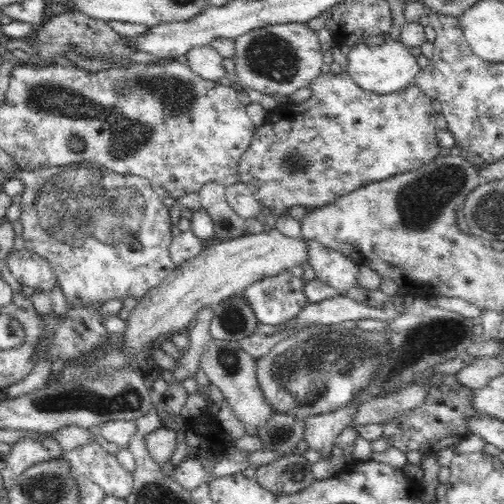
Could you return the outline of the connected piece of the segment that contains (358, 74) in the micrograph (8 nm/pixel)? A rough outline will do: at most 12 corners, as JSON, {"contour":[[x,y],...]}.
{"contour":[[388,33],[351,46],[345,72],[362,90],[415,84],[416,58]]}

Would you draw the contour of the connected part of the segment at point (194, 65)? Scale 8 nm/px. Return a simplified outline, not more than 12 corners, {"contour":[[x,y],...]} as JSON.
{"contour":[[212,46],[186,56],[198,76],[217,83],[226,77],[223,58]]}

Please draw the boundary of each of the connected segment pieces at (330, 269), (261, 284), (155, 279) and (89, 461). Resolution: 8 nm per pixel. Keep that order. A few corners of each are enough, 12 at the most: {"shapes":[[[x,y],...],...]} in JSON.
{"shapes":[[[306,240],[316,278],[346,296],[362,287],[360,266],[336,249]],[[286,269],[241,295],[260,324],[294,319],[307,300]],[[96,161],[20,169],[25,249],[69,308],[174,270],[170,209]],[[96,441],[63,455],[107,496],[126,498],[133,472]]]}

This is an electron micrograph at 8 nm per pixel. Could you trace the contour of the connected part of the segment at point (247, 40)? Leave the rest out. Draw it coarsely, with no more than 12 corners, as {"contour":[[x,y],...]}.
{"contour":[[308,23],[234,39],[235,72],[264,96],[289,96],[320,76]]}

